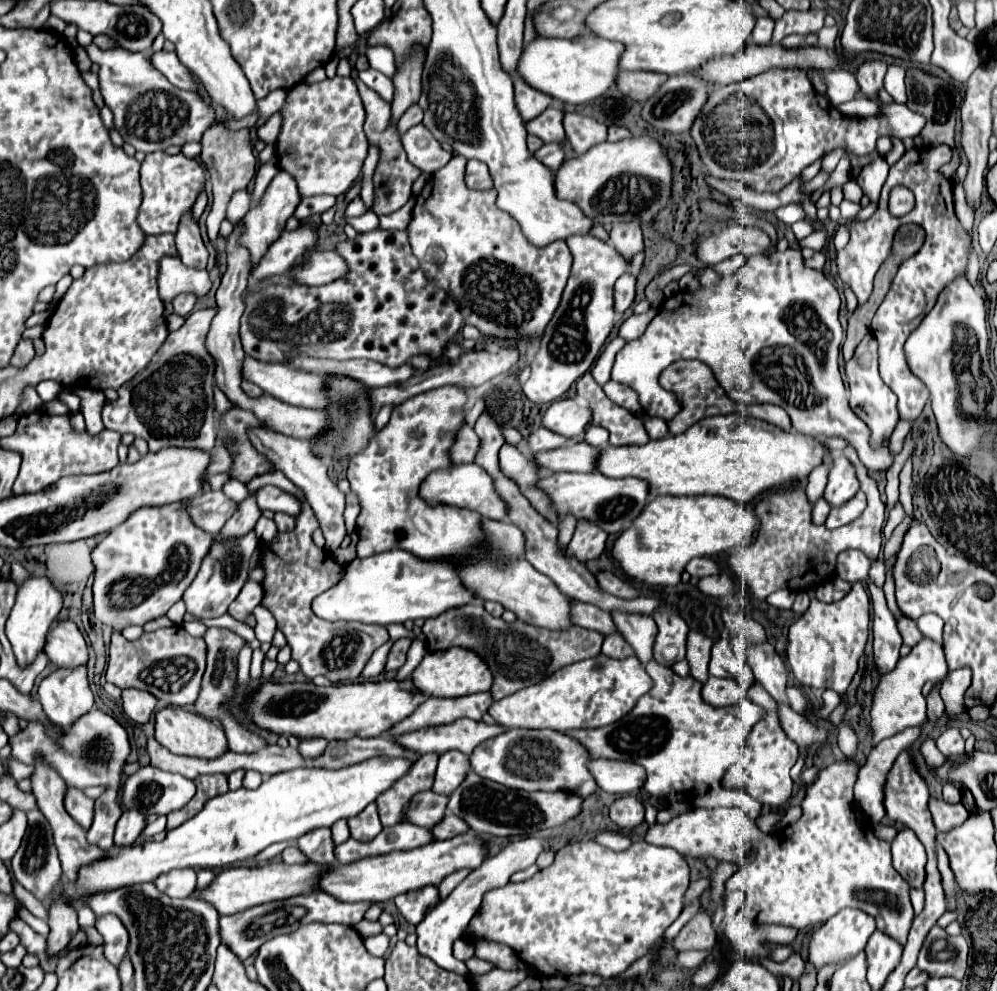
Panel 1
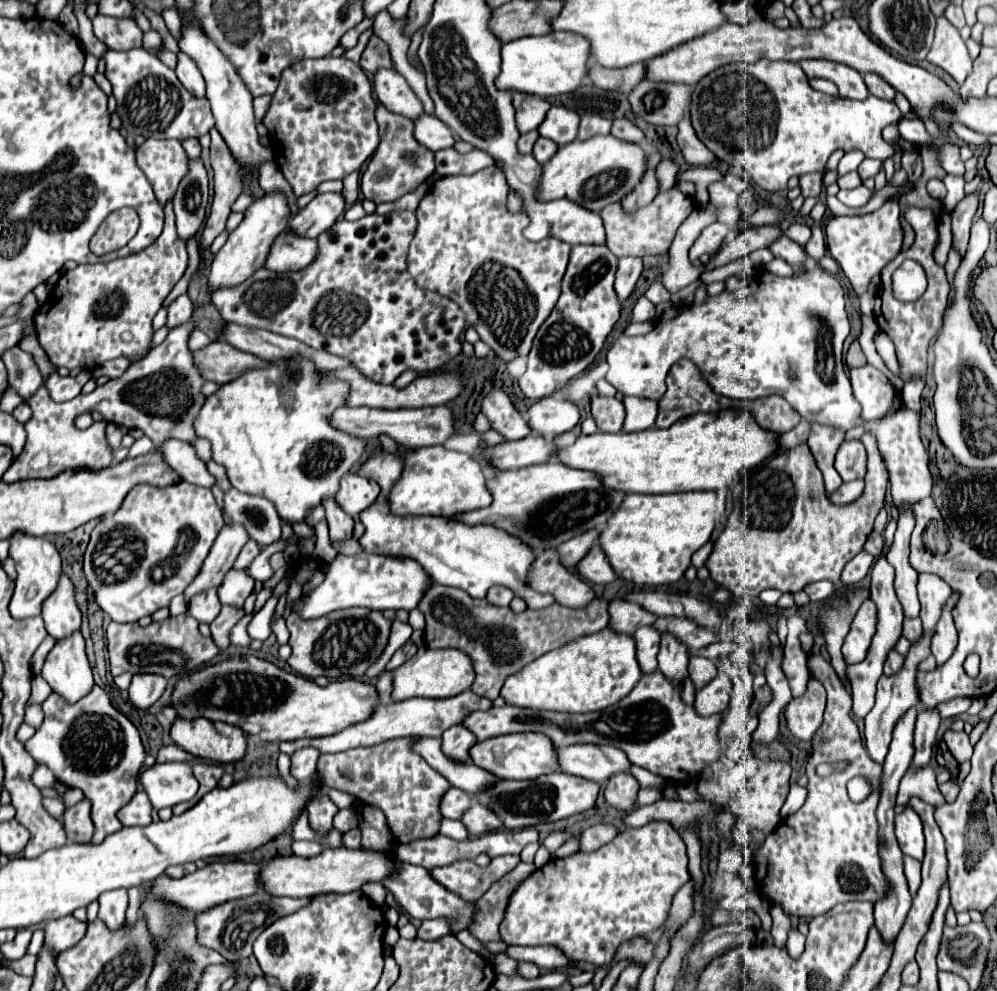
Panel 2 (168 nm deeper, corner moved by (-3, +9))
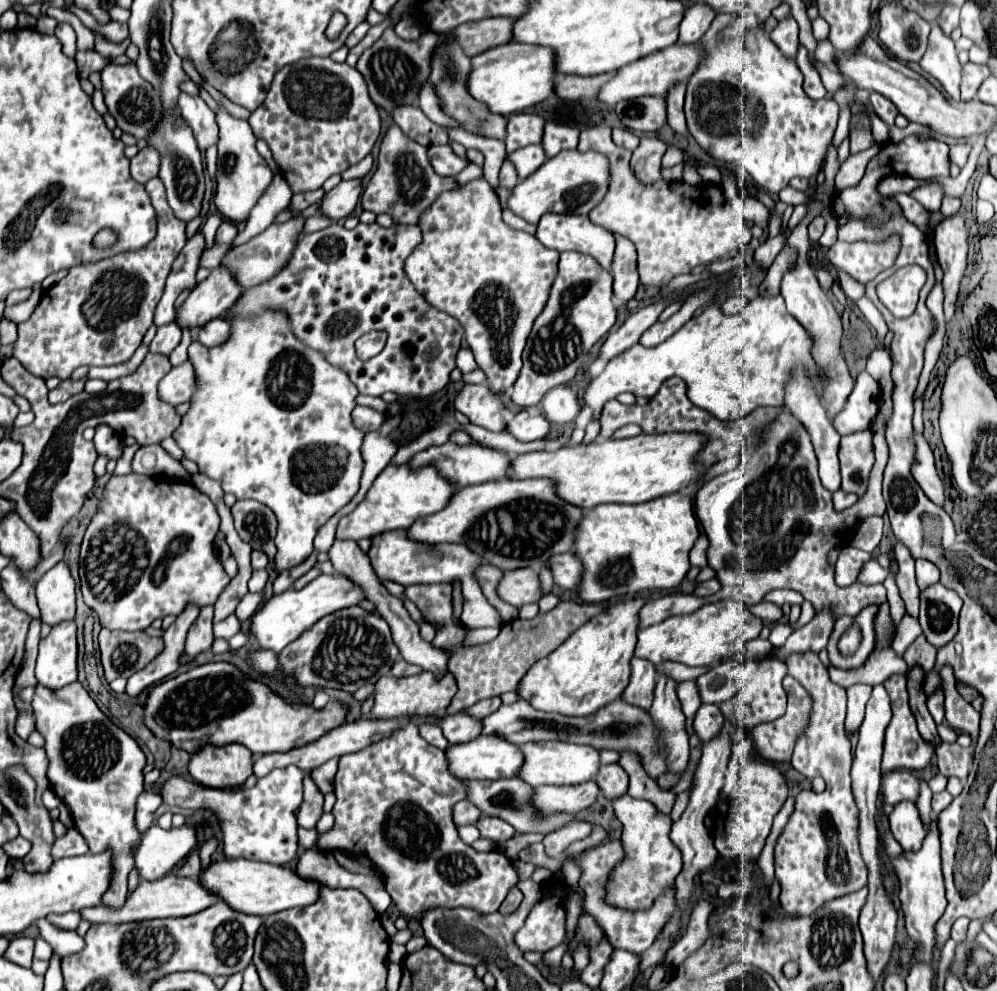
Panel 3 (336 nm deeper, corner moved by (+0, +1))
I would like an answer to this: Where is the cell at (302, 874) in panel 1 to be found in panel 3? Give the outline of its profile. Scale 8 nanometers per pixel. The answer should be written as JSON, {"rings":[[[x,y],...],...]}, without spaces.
{"rings":[[[168,873],[162,877],[162,881],[140,881],[140,885],[128,893],[126,905],[122,909],[106,909],[106,905],[98,903],[98,907],[80,909],[80,915],[90,925],[102,925],[102,923],[130,923],[130,921],[144,921],[144,919],[162,919],[162,917],[186,917],[192,913],[198,913],[206,909],[208,905],[214,905],[218,901],[216,895],[202,889],[202,885],[194,879],[178,877],[174,873]]]}

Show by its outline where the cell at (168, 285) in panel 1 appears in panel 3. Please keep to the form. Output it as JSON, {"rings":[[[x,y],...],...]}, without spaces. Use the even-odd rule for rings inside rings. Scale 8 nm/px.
{"rings":[[[336,223],[322,231],[302,235],[288,265],[270,281],[246,291],[230,307],[230,311],[234,315],[246,317],[260,313],[266,307],[286,309],[294,335],[308,347],[326,353],[332,365],[348,371],[350,381],[362,395],[380,397],[386,391],[392,391],[408,399],[430,399],[450,381],[450,371],[456,367],[454,361],[464,337],[464,329],[458,325],[458,321],[454,321],[454,317],[428,305],[428,301],[406,277],[404,261],[418,247],[418,243],[422,243],[422,233],[416,225],[392,225],[384,229],[378,223],[358,223],[354,229],[346,229],[342,223]],[[370,331],[386,331],[388,341],[380,355],[368,361],[360,361],[354,351],[354,341]]]}

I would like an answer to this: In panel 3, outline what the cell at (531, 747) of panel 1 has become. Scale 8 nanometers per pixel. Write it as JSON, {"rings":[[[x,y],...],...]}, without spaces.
{"rings":[[[478,735],[470,743],[458,743],[446,747],[446,761],[448,769],[458,779],[502,779],[502,777],[516,777],[522,767],[522,753],[514,743],[504,741],[502,737],[494,735]]]}

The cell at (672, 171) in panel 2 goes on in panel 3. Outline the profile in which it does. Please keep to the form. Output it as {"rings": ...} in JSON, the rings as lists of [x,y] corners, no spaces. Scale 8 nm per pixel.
{"rings":[[[670,145],[670,147],[666,149],[664,157],[662,157],[662,167],[672,167],[672,165],[678,165],[678,163],[682,163],[682,159],[684,159],[684,153],[682,153],[678,147]]]}

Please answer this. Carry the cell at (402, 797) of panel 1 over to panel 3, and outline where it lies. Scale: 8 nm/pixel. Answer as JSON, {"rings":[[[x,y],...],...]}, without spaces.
{"rings":[[[406,725],[406,729],[398,729],[394,737],[386,737],[386,741],[378,741],[378,745],[368,745],[358,753],[340,757],[334,779],[334,827],[318,839],[318,849],[322,851],[342,849],[344,853],[366,857],[372,865],[378,865],[378,871],[384,877],[384,887],[398,911],[416,921],[422,919],[424,911],[438,907],[466,907],[478,913],[496,913],[508,891],[518,883],[516,869],[504,853],[478,853],[460,841],[458,829],[452,821],[452,807],[466,799],[468,791],[466,783],[460,783],[446,767],[444,751],[424,741],[416,725]]]}

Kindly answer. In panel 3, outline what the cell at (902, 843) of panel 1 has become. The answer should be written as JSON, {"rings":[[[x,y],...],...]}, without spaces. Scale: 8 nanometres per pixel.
{"rings":[[[900,801],[898,805],[894,805],[888,819],[890,819],[890,829],[896,837],[896,841],[902,845],[902,849],[918,851],[922,845],[922,839],[926,835],[926,829],[922,825],[916,805],[910,801]]]}

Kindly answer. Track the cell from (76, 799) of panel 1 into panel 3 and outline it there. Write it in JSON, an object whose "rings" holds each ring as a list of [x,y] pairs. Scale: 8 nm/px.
{"rings":[[[68,829],[68,833],[62,839],[54,841],[52,849],[52,859],[62,859],[62,857],[78,857],[82,853],[88,853],[88,845],[84,837],[78,833],[78,829]]]}

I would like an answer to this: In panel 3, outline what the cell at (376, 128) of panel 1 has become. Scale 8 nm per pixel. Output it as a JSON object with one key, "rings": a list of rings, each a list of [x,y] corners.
{"rings":[[[392,125],[380,145],[376,171],[370,177],[360,201],[366,211],[372,211],[376,215],[388,213],[394,223],[416,225],[420,221],[420,215],[436,201],[440,193],[452,191],[456,187],[460,187],[456,177],[438,177],[438,173],[434,173],[426,157],[426,147],[408,139],[398,125]]]}

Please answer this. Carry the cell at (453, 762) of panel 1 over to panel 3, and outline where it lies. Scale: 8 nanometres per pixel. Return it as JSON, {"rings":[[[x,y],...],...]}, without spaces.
{"rings":[[[456,713],[456,715],[446,715],[440,727],[450,743],[466,743],[482,733],[482,719],[470,717],[468,713]]]}

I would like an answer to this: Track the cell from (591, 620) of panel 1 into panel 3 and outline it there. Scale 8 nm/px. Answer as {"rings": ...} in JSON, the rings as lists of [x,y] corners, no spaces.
{"rings":[[[532,569],[504,571],[502,581],[498,583],[498,597],[502,597],[502,601],[506,603],[512,603],[514,607],[538,601],[540,599],[538,573]]]}

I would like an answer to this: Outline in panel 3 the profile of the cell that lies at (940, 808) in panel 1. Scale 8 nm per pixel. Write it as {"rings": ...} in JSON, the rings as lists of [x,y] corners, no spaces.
{"rings":[[[890,771],[882,773],[880,795],[884,805],[896,805],[898,801],[916,801],[918,797],[918,777],[910,771]]]}

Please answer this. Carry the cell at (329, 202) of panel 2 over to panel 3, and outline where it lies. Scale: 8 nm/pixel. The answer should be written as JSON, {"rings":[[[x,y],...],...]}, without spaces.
{"rings":[[[362,179],[340,181],[340,185],[336,185],[332,191],[328,191],[324,195],[320,213],[328,215],[336,221],[346,219],[354,211],[360,193],[362,193]]]}

